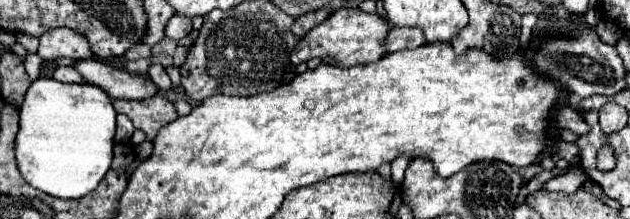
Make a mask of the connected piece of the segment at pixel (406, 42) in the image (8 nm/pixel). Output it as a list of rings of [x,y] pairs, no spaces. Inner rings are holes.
[[[407,26],[407,28],[393,28],[387,36],[387,52],[397,52],[405,48],[419,48],[427,44],[423,38],[423,30],[417,26]]]

